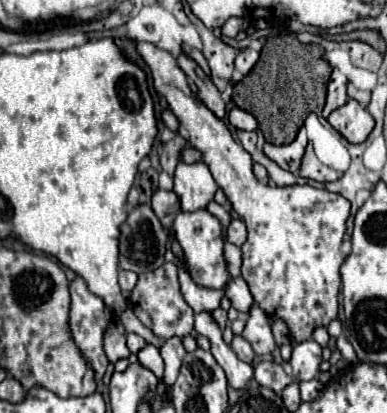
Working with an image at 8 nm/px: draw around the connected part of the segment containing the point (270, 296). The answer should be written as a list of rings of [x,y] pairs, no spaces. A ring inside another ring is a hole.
[[[136,43],[136,49],[152,71],[154,89],[166,97],[172,113],[188,131],[188,143],[202,153],[202,161],[210,167],[214,181],[248,227],[248,239],[242,245],[242,277],[254,301],[268,317],[282,319],[296,343],[308,341],[314,327],[326,327],[338,315],[340,265],[346,259],[340,245],[346,233],[346,219],[350,217],[350,203],[338,193],[310,185],[268,187],[260,183],[252,173],[250,153],[234,141],[226,123],[190,91],[176,59],[150,43]]]

